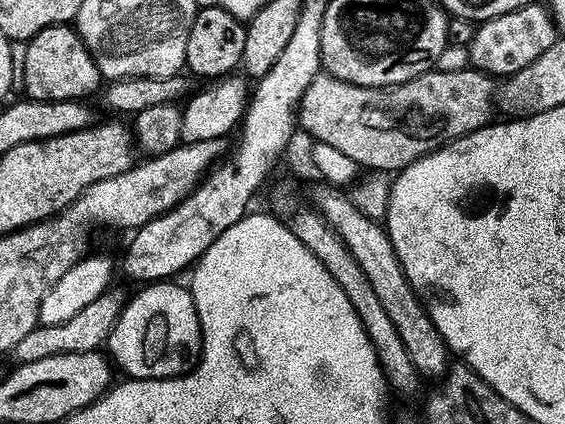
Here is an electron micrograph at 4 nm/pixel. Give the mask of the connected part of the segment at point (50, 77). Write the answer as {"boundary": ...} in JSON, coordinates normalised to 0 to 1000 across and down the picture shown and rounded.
{"boundary":[[[131,61],[81,64],[48,101],[46,231],[92,233],[96,243],[110,233],[147,238],[168,212],[170,222],[177,205],[179,179],[172,153]]]}

